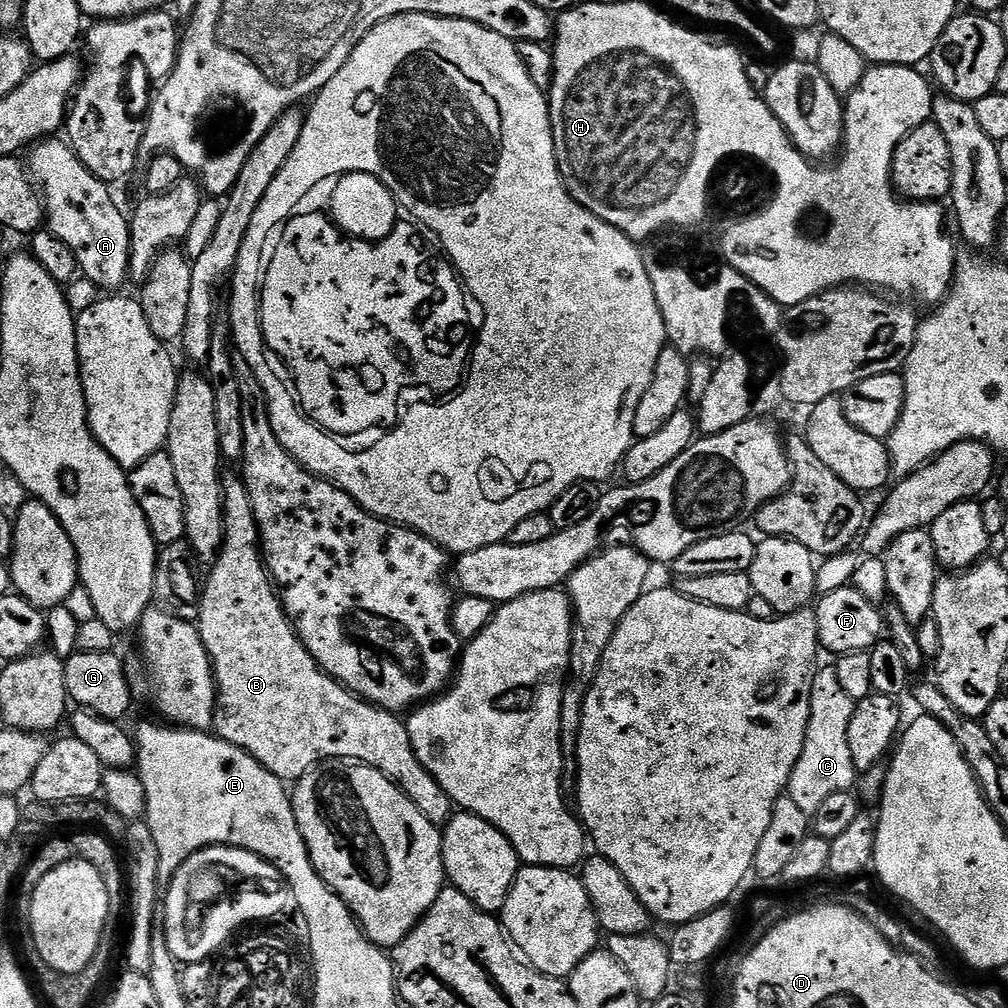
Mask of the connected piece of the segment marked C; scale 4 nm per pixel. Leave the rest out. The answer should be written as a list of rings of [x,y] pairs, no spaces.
[[[821,667],[812,679],[806,742],[786,789],[787,796],[794,798],[795,804],[801,810],[806,810],[810,818],[818,810],[818,806],[822,806],[822,802],[830,798],[830,794],[849,791],[857,783],[854,758],[850,758],[850,738],[846,738],[855,709],[856,701],[850,698],[850,694],[846,694],[846,690],[842,690],[842,682],[838,682],[835,667]]]

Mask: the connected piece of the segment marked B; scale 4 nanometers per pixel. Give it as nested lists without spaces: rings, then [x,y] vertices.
[[[230,474],[224,476],[224,541],[220,547],[220,552],[211,565],[211,568],[213,567],[212,573],[208,576],[208,584],[206,580],[203,585],[198,605],[200,637],[208,651],[208,657],[212,663],[212,673],[216,675],[215,735],[242,750],[246,750],[259,764],[266,766],[266,770],[270,770],[270,774],[274,774],[279,780],[285,782],[295,782],[301,776],[305,776],[312,768],[325,762],[368,764],[371,768],[376,768],[379,772],[384,773],[385,776],[392,777],[403,792],[411,798],[414,806],[418,806],[418,810],[422,810],[422,814],[426,814],[426,818],[430,818],[432,824],[437,826],[447,824],[454,815],[454,805],[451,798],[446,794],[446,790],[442,790],[442,786],[438,786],[438,782],[426,771],[422,766],[422,762],[414,754],[407,723],[397,713],[389,712],[386,708],[377,707],[377,705],[365,700],[363,696],[357,696],[356,693],[344,687],[343,684],[339,684],[329,672],[323,672],[316,659],[306,650],[304,643],[296,637],[296,631],[293,630],[292,623],[288,621],[288,616],[284,613],[284,606],[280,603],[277,589],[273,585],[271,576],[268,575],[268,569],[262,555],[260,527],[256,525],[254,506],[250,502],[250,494],[246,490],[243,479],[239,475],[236,476],[230,476]]]

